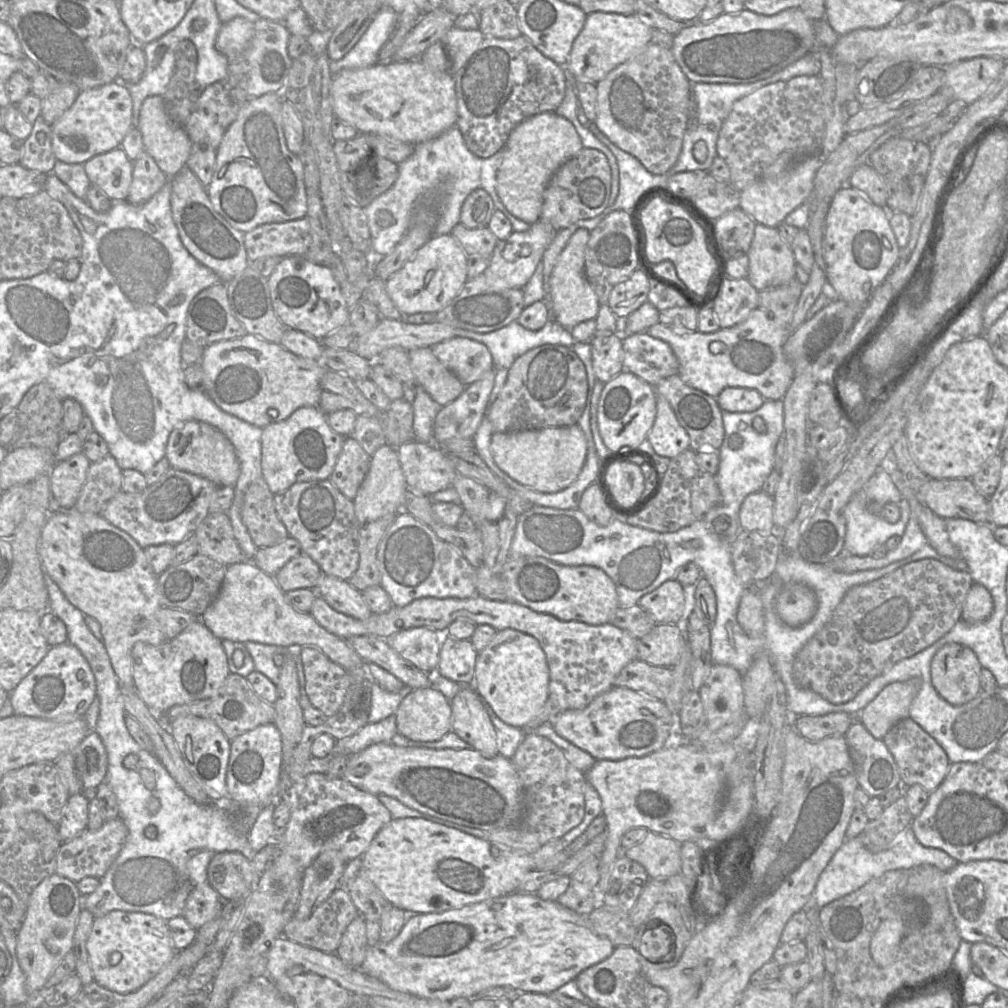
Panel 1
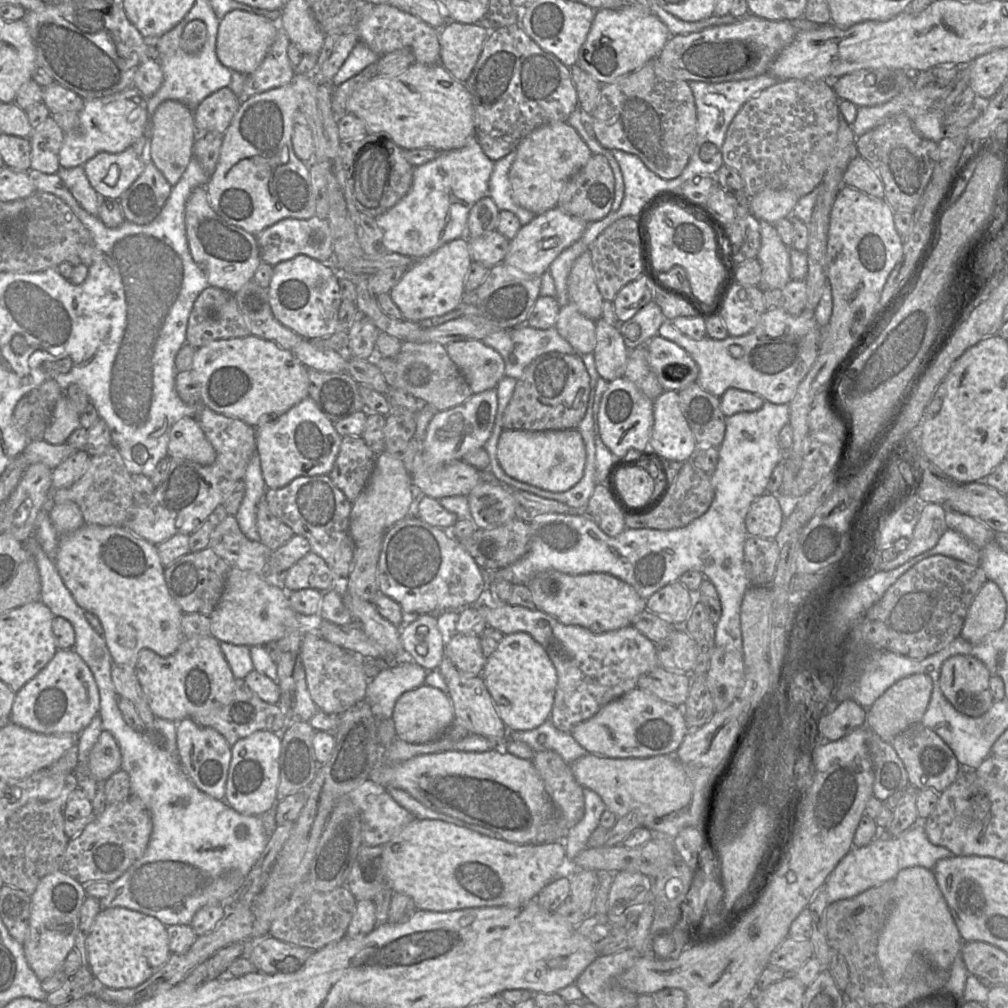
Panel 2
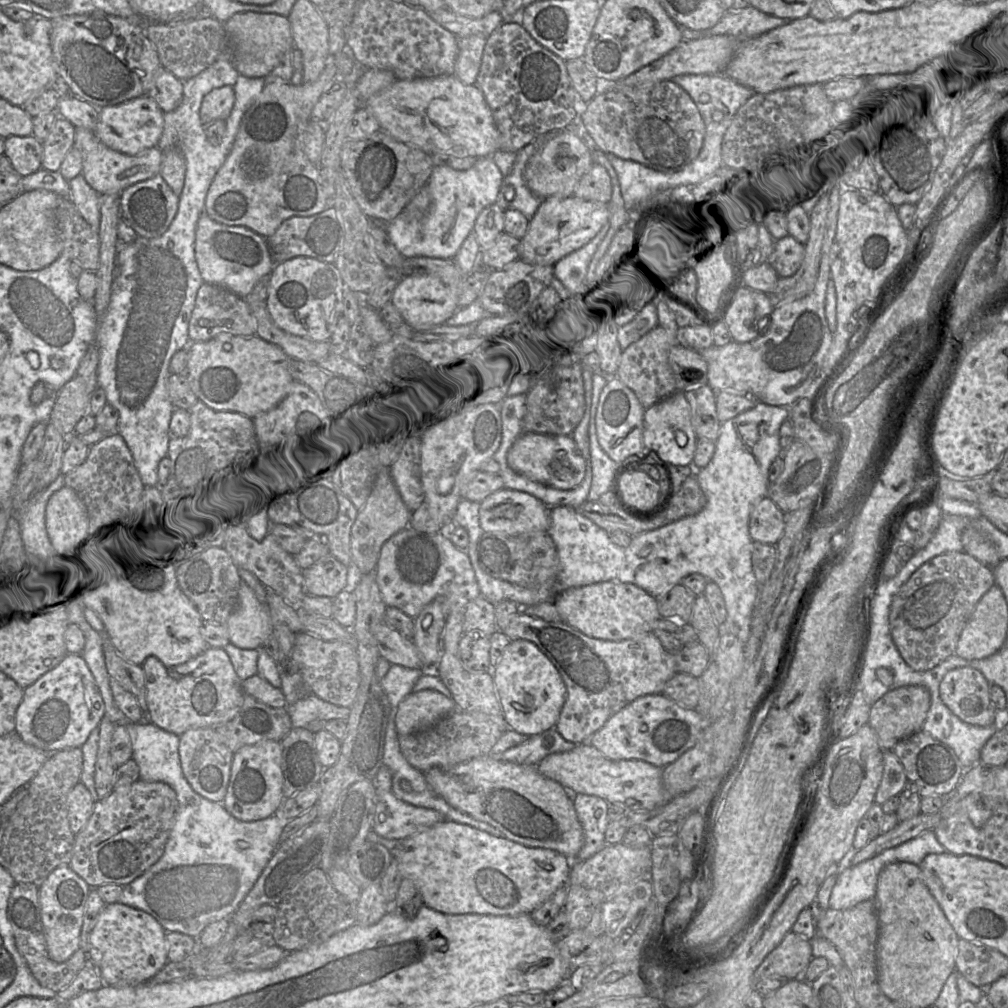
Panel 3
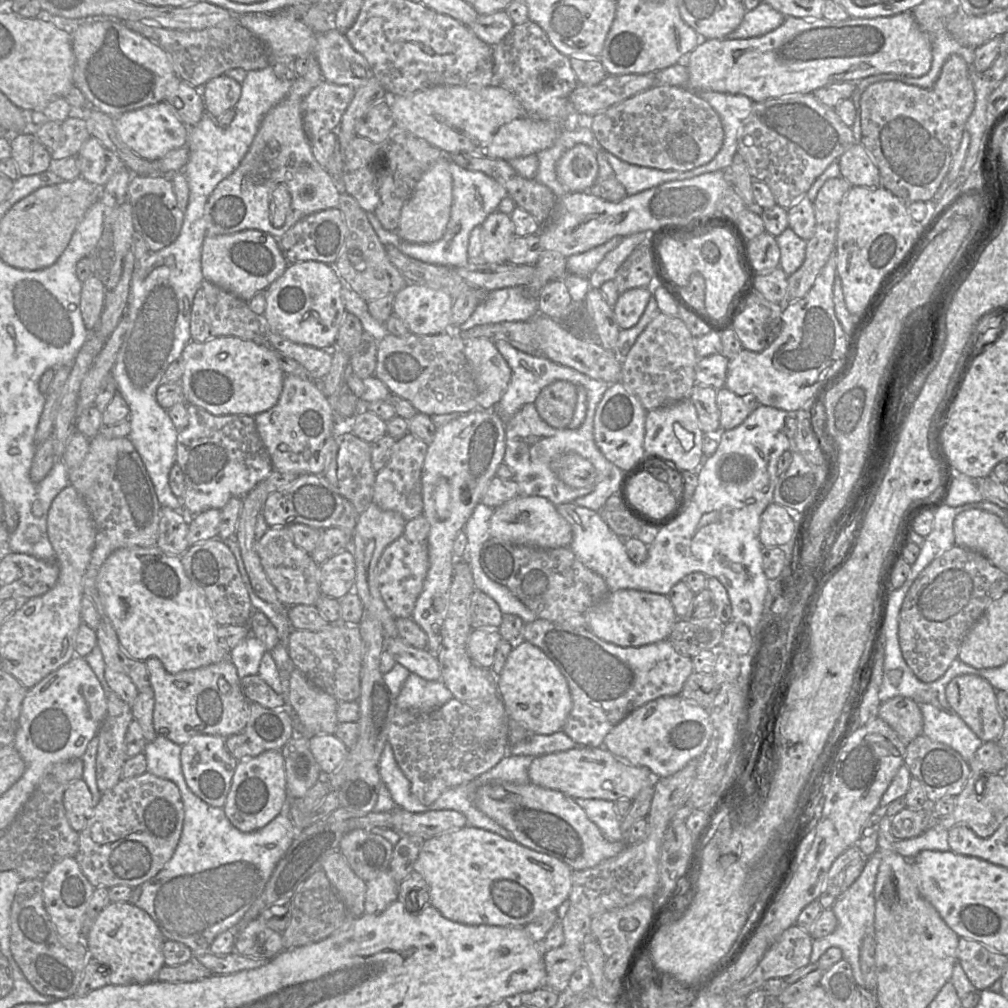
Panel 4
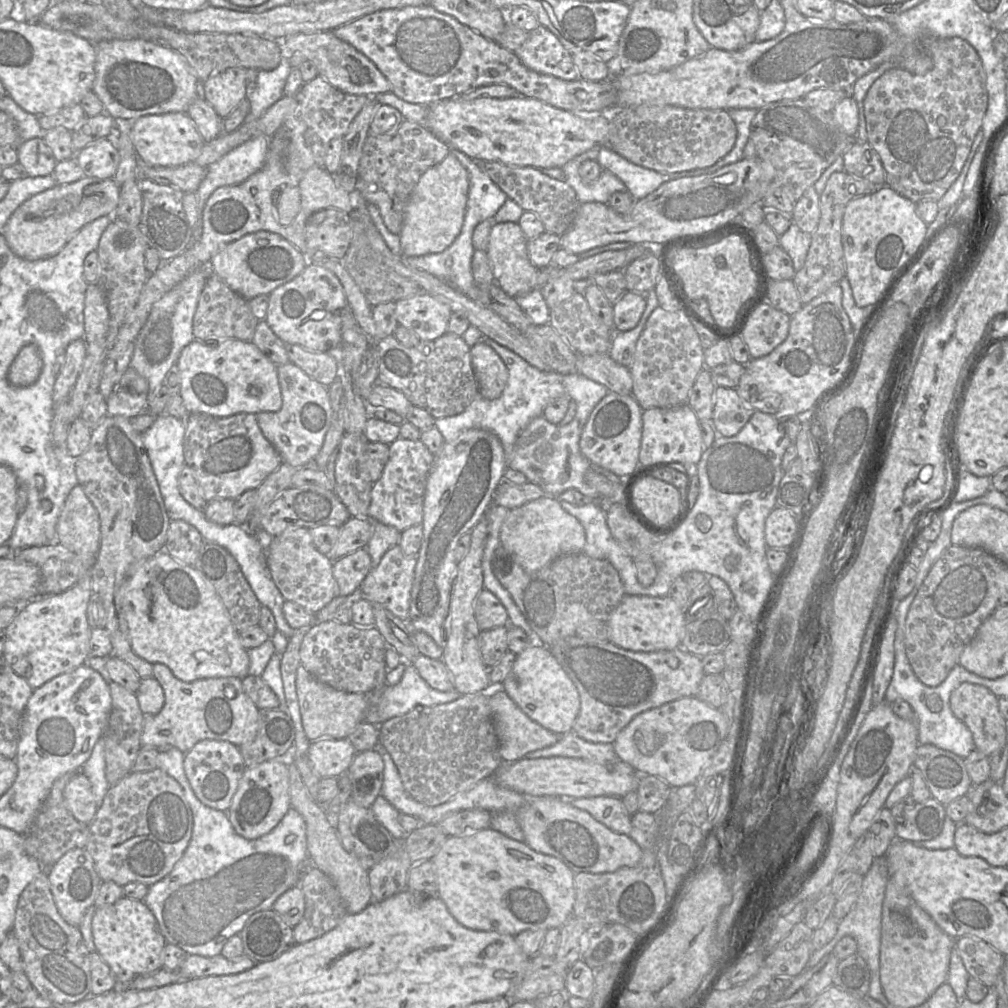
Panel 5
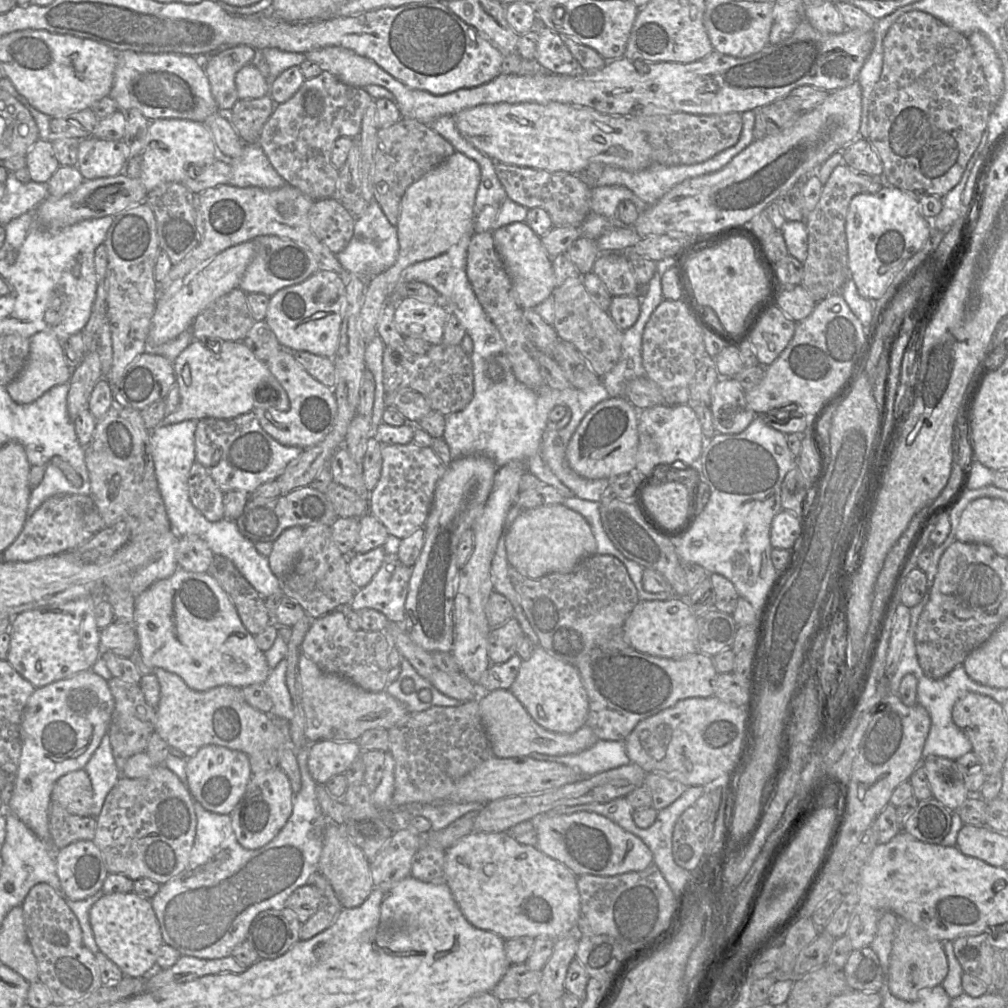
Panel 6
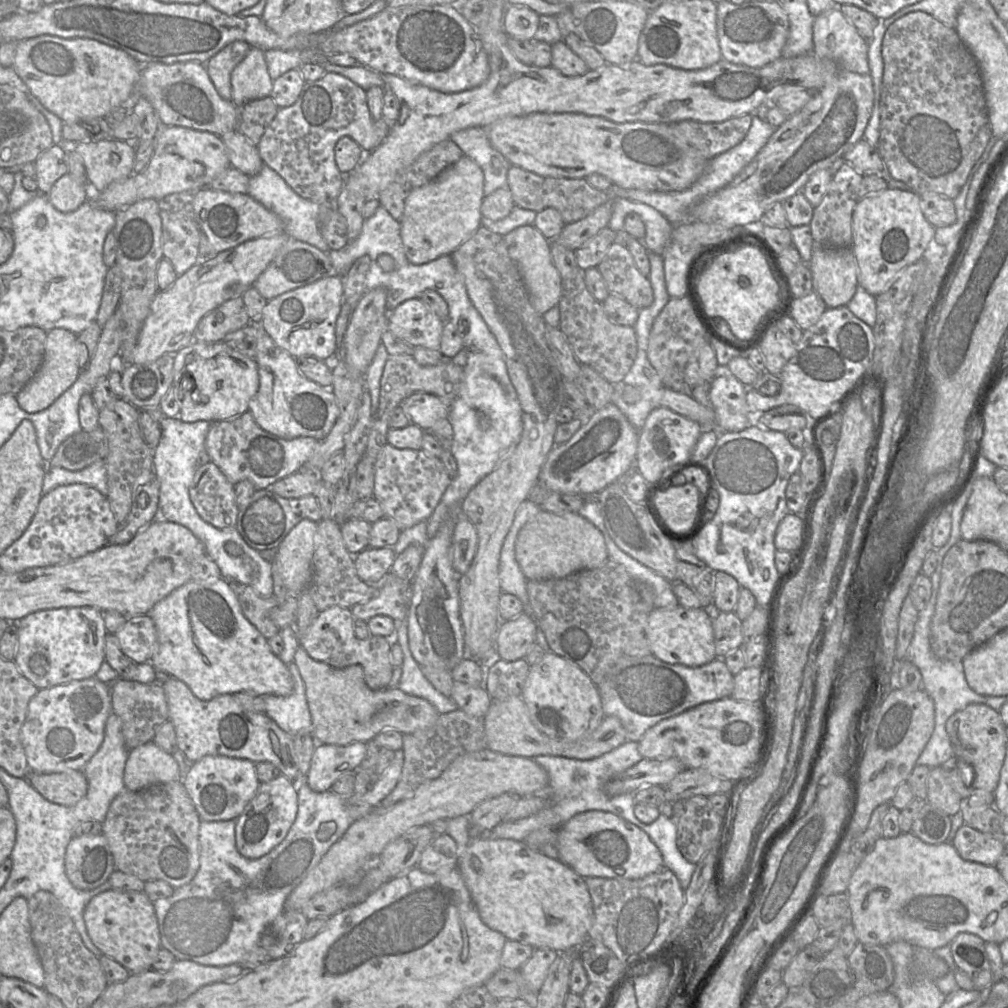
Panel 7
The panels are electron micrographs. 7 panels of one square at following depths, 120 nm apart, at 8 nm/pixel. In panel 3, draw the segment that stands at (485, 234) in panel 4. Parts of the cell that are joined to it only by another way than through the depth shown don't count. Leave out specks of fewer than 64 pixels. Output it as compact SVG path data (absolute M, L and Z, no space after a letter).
M497 203L485 207L476 218L473 232L481 249L489 249L504 232L505 211Z

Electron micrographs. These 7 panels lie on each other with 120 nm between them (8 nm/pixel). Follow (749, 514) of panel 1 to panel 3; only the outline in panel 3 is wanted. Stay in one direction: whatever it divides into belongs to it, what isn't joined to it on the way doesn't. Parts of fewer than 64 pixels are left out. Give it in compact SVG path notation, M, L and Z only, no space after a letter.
M765 496L750 513L749 534L753 542L776 545L784 531L784 514Z

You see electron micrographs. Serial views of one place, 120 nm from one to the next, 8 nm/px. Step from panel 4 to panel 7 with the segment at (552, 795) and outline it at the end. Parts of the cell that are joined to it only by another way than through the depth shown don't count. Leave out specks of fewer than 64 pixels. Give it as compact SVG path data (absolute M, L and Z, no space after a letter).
M611 812L576 814L559 827L558 859L581 877L642 879L664 868L661 852L642 829Z

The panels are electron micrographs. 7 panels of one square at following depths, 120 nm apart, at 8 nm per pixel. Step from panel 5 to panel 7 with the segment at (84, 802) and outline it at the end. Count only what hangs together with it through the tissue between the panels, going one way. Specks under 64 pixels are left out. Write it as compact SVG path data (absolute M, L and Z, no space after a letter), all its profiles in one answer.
M83 770L56 773L30 772L27 781L50 802L73 806L87 793L88 782Z

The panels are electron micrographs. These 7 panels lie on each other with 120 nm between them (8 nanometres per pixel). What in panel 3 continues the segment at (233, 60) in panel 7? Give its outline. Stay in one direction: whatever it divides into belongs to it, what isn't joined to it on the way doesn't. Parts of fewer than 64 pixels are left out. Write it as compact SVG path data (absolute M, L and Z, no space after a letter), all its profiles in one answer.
M225 85L207 93L200 107L200 119L203 124L214 120L227 120L235 103L233 86Z

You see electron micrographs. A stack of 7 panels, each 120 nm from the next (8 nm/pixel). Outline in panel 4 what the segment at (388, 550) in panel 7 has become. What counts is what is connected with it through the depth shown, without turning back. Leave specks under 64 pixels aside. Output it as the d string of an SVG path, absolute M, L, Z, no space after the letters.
M350 549L337 553L319 566L322 595L340 600L354 590L356 566Z

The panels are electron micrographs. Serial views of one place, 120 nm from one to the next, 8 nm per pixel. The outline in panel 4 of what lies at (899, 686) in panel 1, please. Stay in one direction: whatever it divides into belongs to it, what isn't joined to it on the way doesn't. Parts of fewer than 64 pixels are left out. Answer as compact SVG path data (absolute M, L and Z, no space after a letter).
M896 696L882 702L878 717L885 721L905 744L922 734L922 712L918 704L910 698Z

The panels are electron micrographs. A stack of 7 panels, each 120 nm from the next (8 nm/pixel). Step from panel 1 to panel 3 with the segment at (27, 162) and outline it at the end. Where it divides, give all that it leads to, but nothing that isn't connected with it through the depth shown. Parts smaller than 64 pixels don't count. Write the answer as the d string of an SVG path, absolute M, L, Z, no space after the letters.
M57 117L49 136L43 141L42 168L51 171L60 170L66 154L74 147L75 129L71 122L63 117Z

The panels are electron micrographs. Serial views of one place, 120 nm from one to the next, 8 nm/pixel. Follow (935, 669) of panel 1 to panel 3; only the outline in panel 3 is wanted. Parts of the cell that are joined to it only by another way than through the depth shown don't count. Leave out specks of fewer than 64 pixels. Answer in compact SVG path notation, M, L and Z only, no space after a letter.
M958 667L943 677L940 698L949 710L965 723L989 726L1003 716L991 699L991 683L978 670Z

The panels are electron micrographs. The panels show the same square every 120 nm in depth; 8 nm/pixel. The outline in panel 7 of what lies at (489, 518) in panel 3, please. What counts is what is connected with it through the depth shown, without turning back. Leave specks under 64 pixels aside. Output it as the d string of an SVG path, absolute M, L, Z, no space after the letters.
M540 510L518 532L515 558L527 580L560 579L603 566L608 552L602 533L578 513Z

